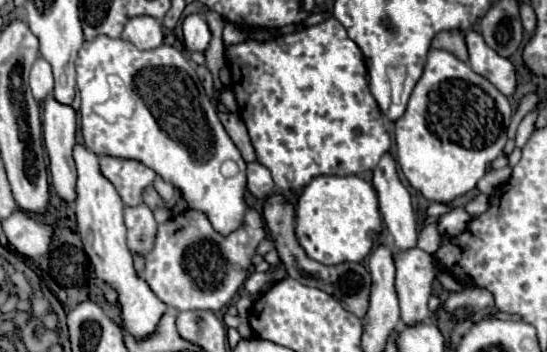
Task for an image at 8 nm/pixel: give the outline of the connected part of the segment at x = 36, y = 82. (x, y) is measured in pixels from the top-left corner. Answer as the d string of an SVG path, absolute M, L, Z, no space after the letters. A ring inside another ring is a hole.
M39 57L39 59L33 63L29 83L31 83L33 97L35 97L37 101L43 101L43 99L53 91L53 71L51 71L51 65L49 65L43 57Z

